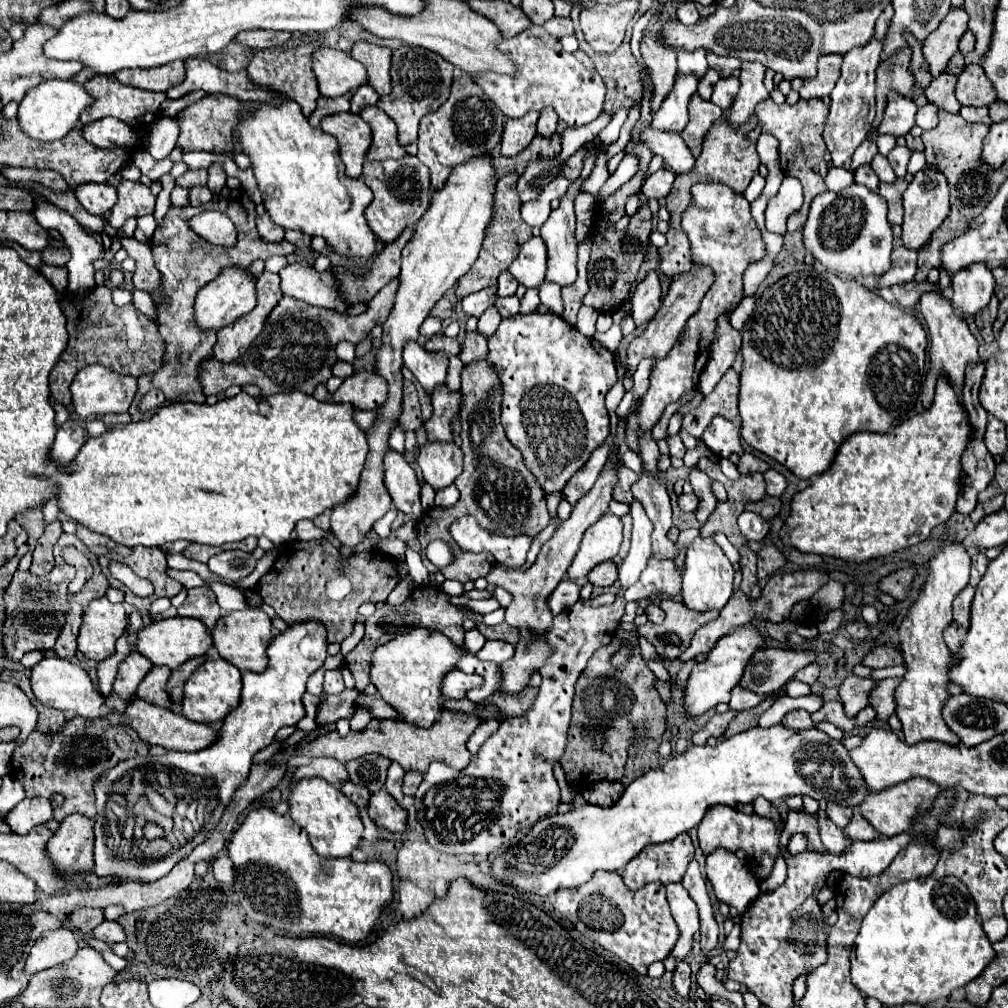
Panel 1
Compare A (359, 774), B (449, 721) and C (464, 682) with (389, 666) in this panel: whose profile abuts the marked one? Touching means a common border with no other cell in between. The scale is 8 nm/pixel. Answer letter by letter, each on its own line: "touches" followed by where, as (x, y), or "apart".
A: apart
B: touches (420, 724)
C: touches (443, 679)

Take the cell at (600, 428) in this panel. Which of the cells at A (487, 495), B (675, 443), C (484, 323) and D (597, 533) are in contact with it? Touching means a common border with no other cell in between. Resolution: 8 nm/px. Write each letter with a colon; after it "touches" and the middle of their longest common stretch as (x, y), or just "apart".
A: touches (505, 431)
B: apart
C: touches (496, 328)
D: apart

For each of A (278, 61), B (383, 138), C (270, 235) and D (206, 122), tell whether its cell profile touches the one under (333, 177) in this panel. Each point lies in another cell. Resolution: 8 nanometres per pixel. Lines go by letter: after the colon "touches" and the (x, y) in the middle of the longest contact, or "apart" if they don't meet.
A: touches (289, 96)
B: apart
C: touches (273, 221)
D: touches (236, 114)

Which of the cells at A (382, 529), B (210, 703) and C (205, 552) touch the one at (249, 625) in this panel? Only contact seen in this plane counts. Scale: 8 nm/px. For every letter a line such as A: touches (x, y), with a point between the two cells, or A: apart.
A: apart
B: touches (231, 662)
C: apart

